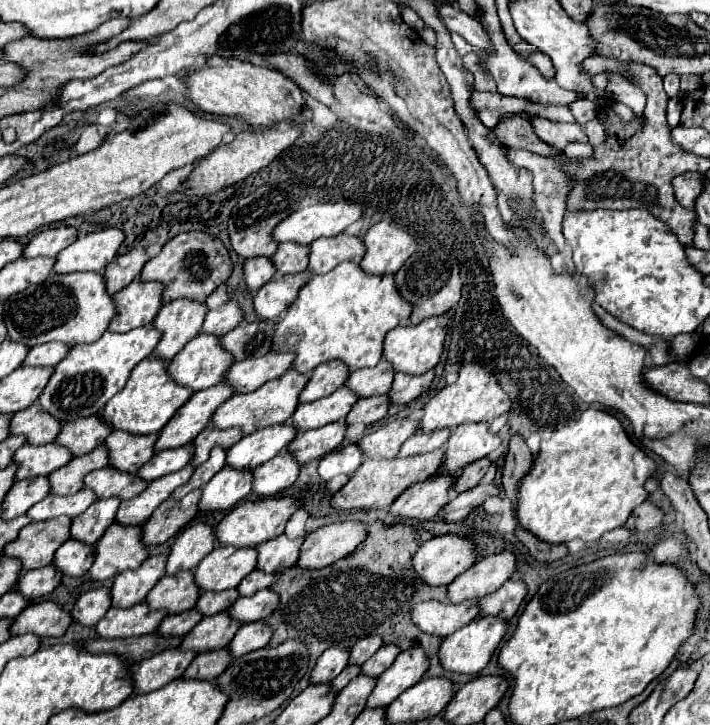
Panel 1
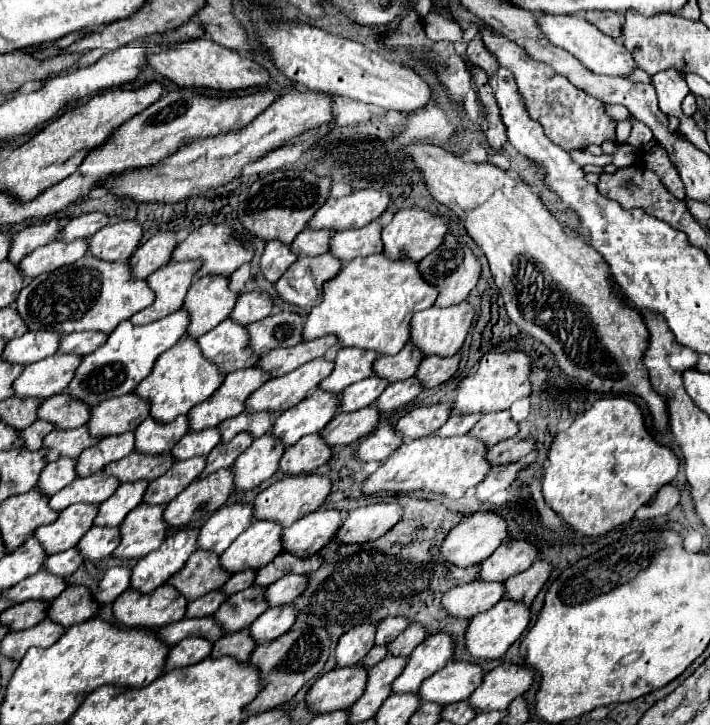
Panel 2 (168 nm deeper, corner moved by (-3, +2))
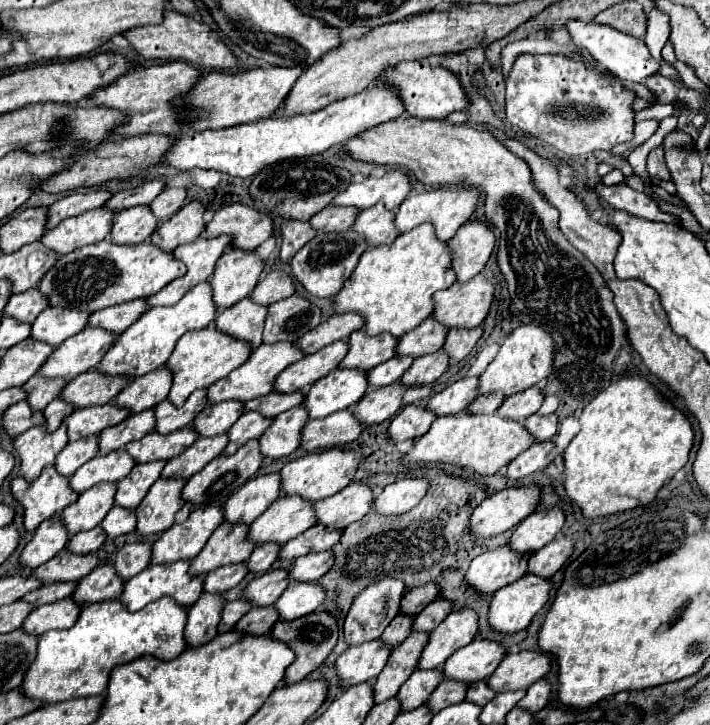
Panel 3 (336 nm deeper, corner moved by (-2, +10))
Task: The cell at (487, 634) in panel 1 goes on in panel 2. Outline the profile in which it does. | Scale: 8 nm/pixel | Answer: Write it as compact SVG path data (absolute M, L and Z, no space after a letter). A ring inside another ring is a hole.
M500 600L494 608L490 608L488 612L476 614L470 620L466 634L464 634L466 652L474 658L480 658L480 660L496 660L496 658L504 656L504 652L522 636L528 622L530 622L530 610L524 604Z

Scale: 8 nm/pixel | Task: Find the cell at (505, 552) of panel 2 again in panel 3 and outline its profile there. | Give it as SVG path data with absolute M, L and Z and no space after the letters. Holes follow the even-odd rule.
M559 506L541 508L527 516L513 532L509 546L519 552L537 552L549 544L565 524L565 512Z

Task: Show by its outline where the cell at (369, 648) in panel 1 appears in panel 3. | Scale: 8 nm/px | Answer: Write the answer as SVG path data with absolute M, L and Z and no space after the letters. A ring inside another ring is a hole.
M425 582L425 584L419 584L411 590L407 590L403 602L401 602L401 612L407 612L407 614L419 614L427 604L431 604L431 600L439 598L441 594L441 586L435 584L435 582Z

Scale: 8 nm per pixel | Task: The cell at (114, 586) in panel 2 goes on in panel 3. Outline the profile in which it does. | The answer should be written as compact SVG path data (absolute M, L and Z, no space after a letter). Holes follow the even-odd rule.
M135 542L123 546L117 552L117 562L115 562L115 570L119 572L119 576L123 580L129 580L141 570L145 570L151 564L151 548L153 548L151 542Z

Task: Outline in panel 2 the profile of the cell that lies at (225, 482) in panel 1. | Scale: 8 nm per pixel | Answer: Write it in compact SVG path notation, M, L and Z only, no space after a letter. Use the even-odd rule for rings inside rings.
M266 434L256 438L252 446L244 450L232 464L234 490L252 490L268 480L278 470L282 452L284 448L280 448L280 444L272 444Z

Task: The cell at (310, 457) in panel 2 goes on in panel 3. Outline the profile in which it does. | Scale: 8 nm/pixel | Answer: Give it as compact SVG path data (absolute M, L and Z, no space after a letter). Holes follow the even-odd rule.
M351 408L339 410L323 420L309 420L303 428L301 446L309 452L333 446L345 446L359 438L363 424L355 418Z

